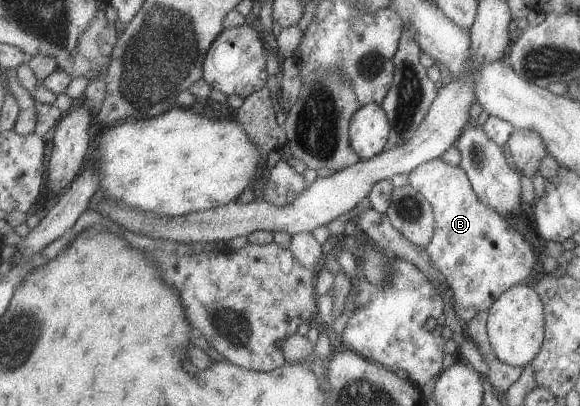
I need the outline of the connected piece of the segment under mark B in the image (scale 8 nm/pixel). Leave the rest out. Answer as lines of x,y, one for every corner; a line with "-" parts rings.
437,157
412,168
408,174
407,184
421,193
432,206
434,214
434,231
432,239
426,246
426,253
437,270
445,277
451,290
451,303
454,314
463,324
468,323
475,314
486,311
510,286
519,285
527,280
535,266
535,250
513,226
507,223
495,210
486,207
475,195
465,171
459,165
445,163

